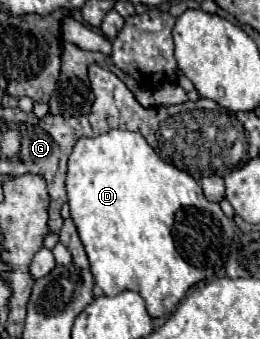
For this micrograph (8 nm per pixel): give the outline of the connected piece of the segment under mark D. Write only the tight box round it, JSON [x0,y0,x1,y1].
[66,130,234,318]

